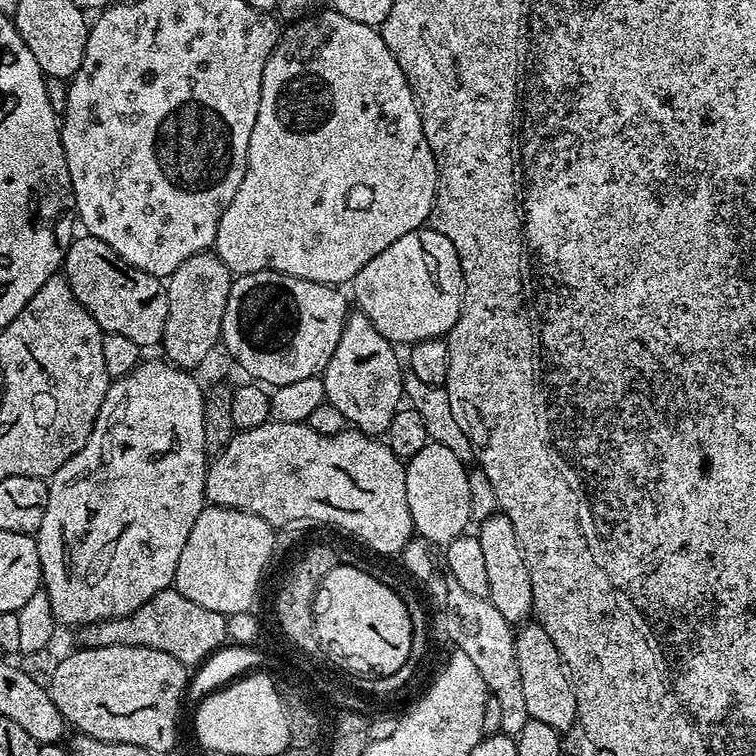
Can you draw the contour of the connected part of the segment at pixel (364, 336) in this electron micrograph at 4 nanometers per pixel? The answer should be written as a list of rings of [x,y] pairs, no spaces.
[[[352,310],[344,319],[341,337],[322,373],[325,401],[333,404],[351,427],[368,436],[383,437],[390,418],[402,404],[405,375],[401,357],[399,360],[395,351],[392,341],[374,330],[364,312]]]

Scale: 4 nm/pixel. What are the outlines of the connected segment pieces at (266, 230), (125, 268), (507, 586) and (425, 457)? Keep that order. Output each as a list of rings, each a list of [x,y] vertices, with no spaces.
[[[331,10],[317,11],[289,23],[287,27],[281,31],[280,41],[262,70],[262,94],[258,102],[258,118],[254,118],[254,130],[250,133],[246,174],[242,186],[238,186],[238,194],[234,194],[218,222],[214,251],[233,274],[281,272],[299,280],[344,286],[356,277],[366,262],[370,262],[370,258],[382,254],[390,242],[398,242],[402,234],[410,234],[429,223],[432,206],[436,203],[436,163],[430,142],[426,142],[426,134],[422,134],[420,108],[412,96],[412,88],[377,29],[342,18],[342,14]]]
[[[87,234],[67,245],[62,261],[62,275],[67,280],[74,298],[98,322],[105,333],[122,334],[130,342],[148,350],[151,344],[159,345],[166,328],[167,290],[161,277],[151,276],[130,266],[106,242]]]
[[[493,514],[479,521],[478,528],[480,528],[478,539],[482,546],[482,559],[486,566],[487,597],[491,600],[494,610],[498,610],[498,614],[502,614],[502,618],[506,618],[509,625],[519,625],[527,621],[532,612],[532,587],[520,544],[514,534],[514,526],[510,518],[502,514]]]
[[[430,442],[426,446],[422,446],[422,450],[418,450],[418,454],[414,454],[406,462],[406,502],[410,506],[412,526],[415,535],[421,536],[419,539],[429,545],[447,546],[469,531],[468,524],[470,525],[472,520],[470,482],[468,481],[469,469],[464,468],[458,453],[456,448]]]

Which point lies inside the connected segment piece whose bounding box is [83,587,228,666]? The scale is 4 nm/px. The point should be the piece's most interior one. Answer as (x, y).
(169, 622)

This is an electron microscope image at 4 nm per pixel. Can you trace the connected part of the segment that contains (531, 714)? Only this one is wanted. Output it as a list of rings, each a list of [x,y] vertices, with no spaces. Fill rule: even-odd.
[[[528,622],[520,630],[521,632],[517,636],[515,633],[514,636],[514,659],[516,673],[520,679],[522,702],[526,702],[528,718],[542,722],[557,734],[564,734],[571,724],[573,727],[577,723],[576,699],[572,693],[568,673],[554,642],[550,642],[550,634],[546,634],[546,630],[542,630],[540,624]]]

